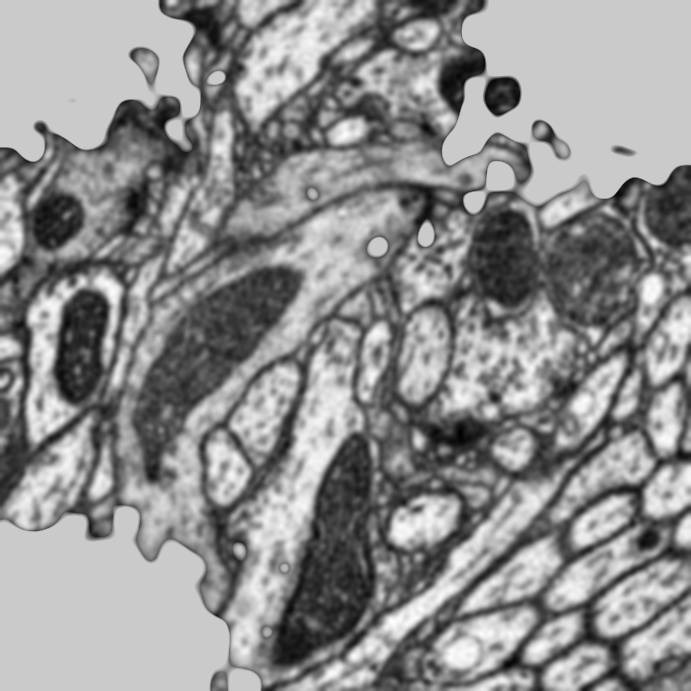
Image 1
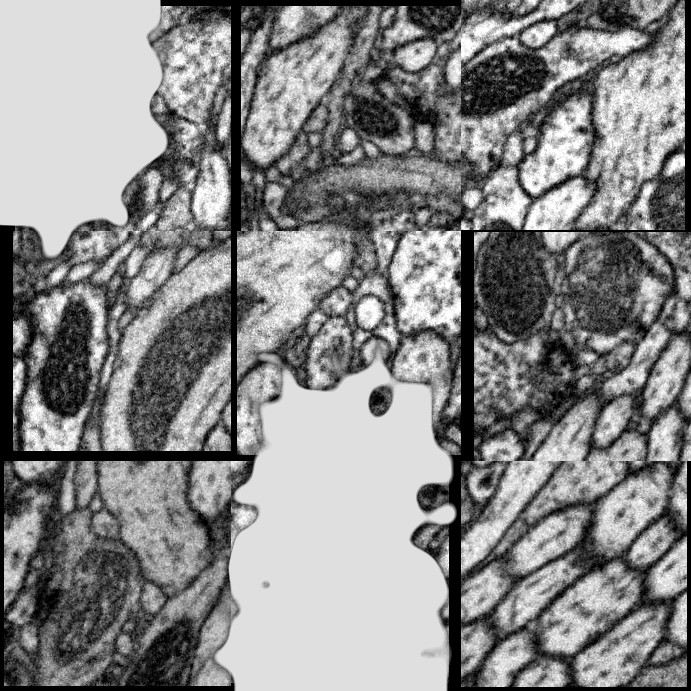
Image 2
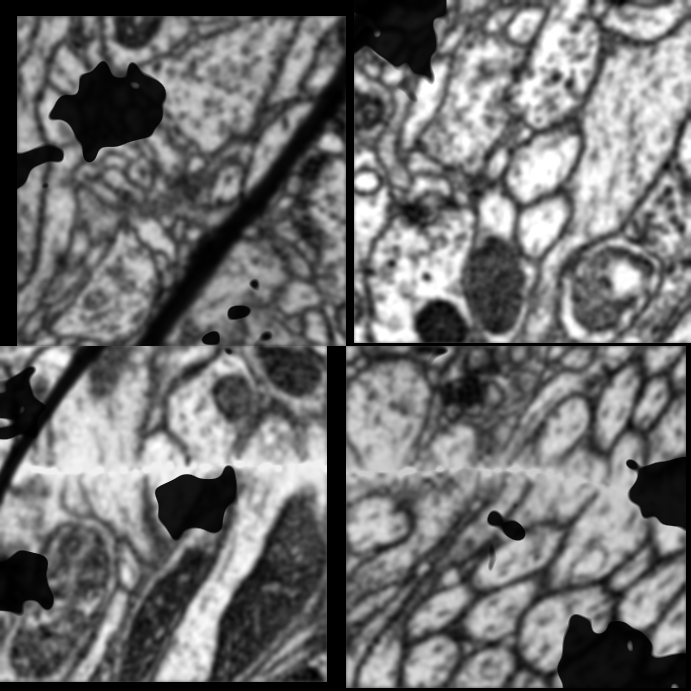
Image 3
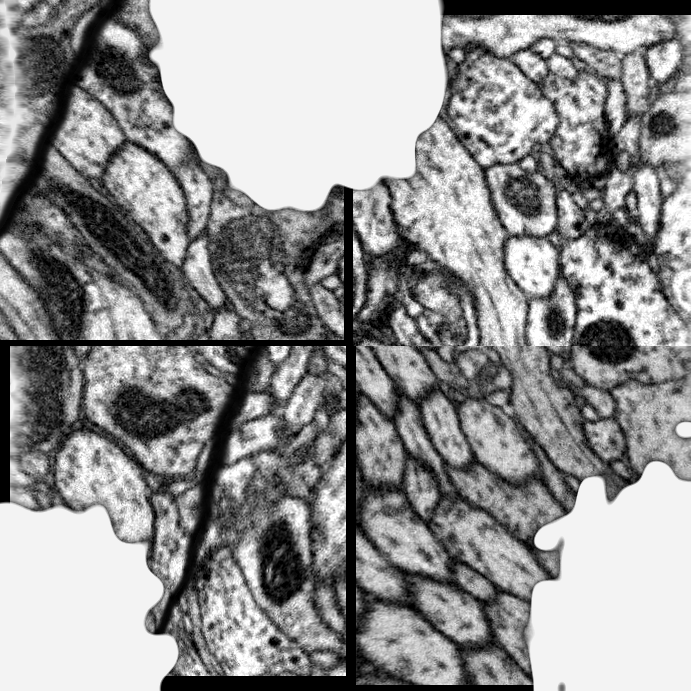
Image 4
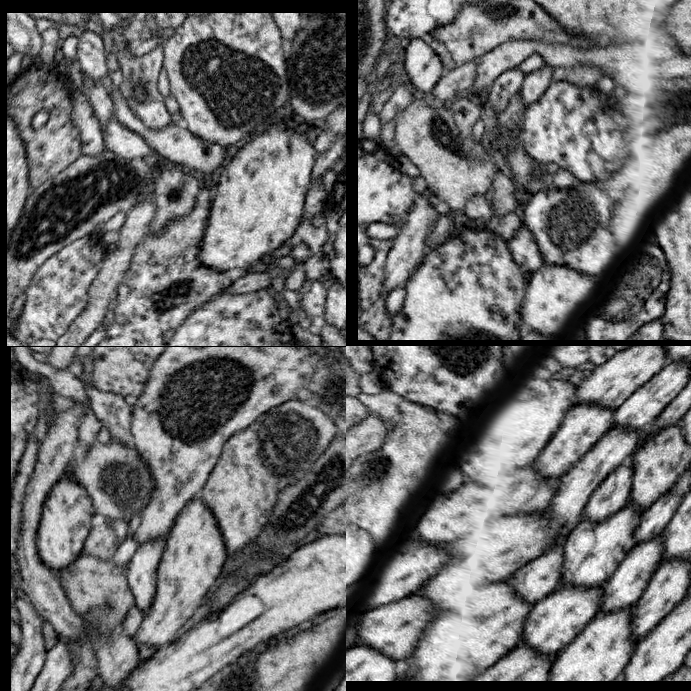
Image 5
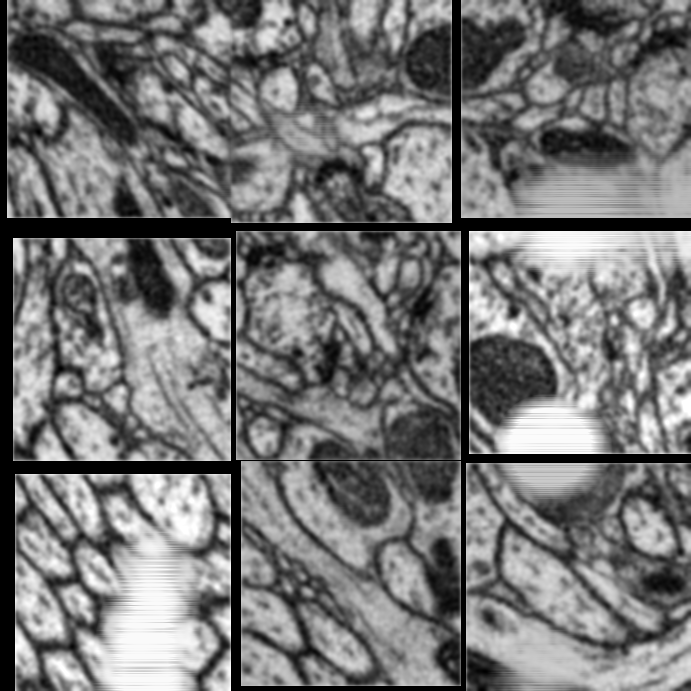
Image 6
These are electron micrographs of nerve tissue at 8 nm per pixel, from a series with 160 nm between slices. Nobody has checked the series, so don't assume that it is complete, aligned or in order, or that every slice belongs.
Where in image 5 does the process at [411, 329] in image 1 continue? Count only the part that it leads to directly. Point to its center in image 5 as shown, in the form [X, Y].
[396, 493]

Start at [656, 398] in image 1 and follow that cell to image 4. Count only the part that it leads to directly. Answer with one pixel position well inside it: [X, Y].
[421, 487]

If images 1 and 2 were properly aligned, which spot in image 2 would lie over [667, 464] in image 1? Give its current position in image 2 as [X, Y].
[677, 458]

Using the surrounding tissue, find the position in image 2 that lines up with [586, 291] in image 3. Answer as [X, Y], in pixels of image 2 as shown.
[598, 300]

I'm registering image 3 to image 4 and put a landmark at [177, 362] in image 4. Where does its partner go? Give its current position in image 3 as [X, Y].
[213, 48]

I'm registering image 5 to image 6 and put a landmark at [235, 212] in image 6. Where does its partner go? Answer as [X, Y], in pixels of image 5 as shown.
[494, 212]

